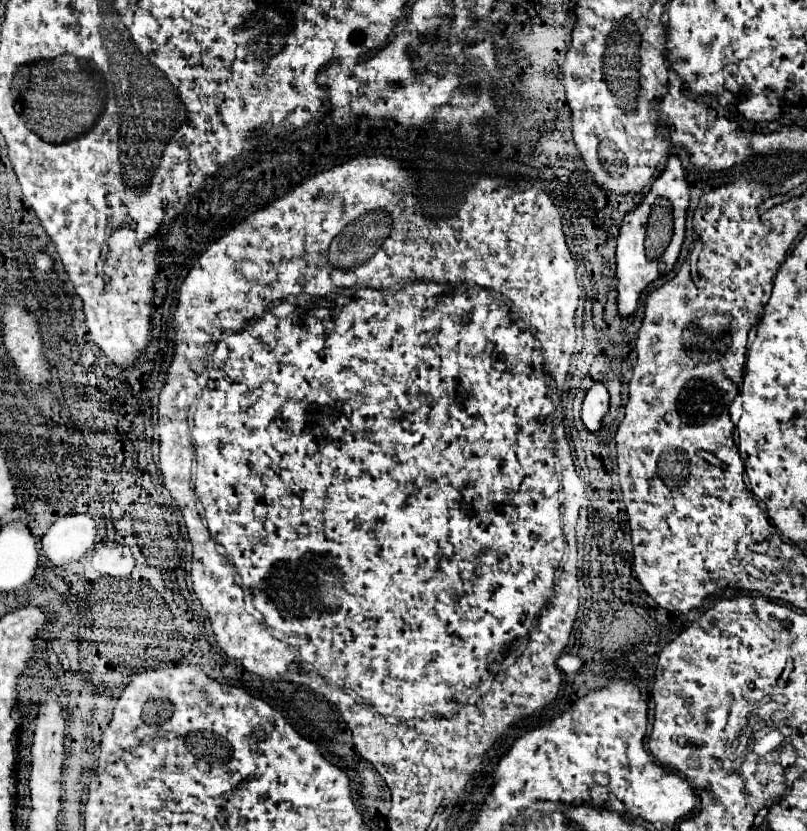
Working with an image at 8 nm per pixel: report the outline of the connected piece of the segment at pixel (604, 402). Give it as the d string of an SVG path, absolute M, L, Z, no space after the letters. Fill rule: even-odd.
M593 383L593 387L587 391L585 401L583 401L583 425L587 431L597 433L603 425L603 417L607 415L609 407L609 393L603 383Z

